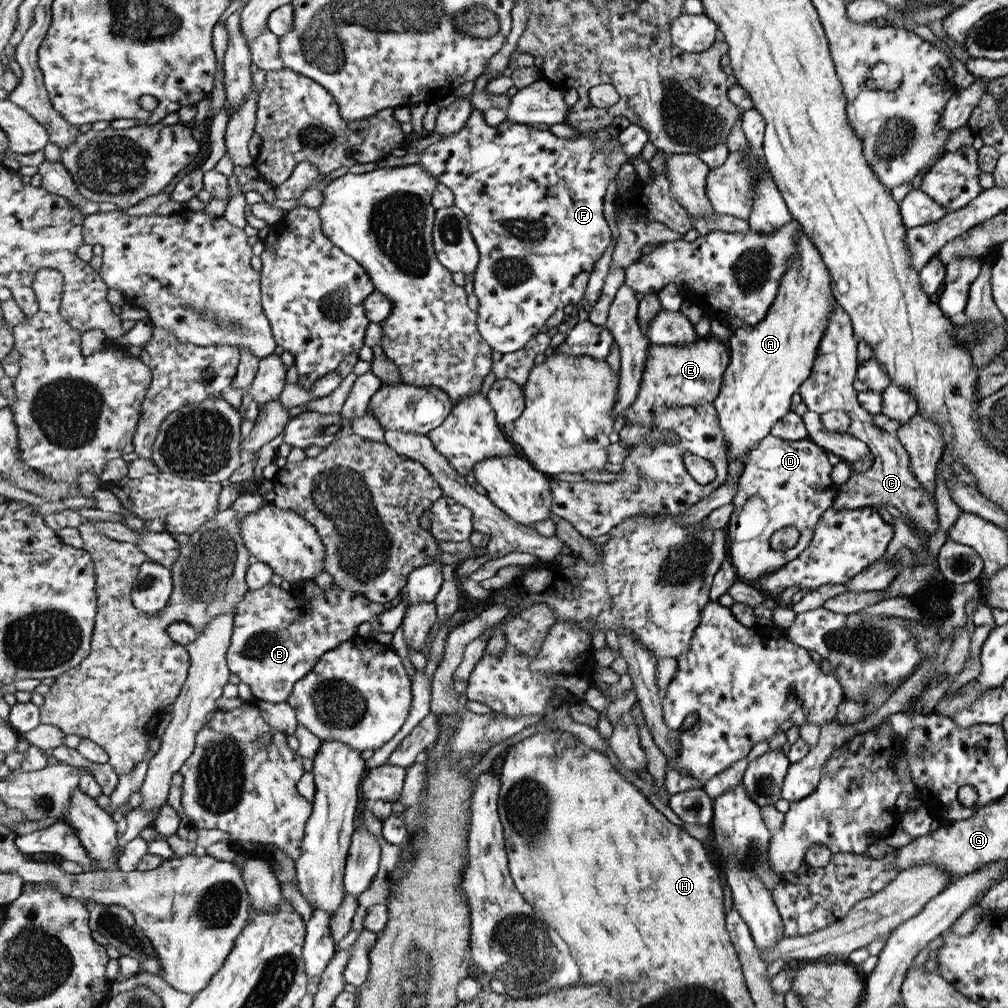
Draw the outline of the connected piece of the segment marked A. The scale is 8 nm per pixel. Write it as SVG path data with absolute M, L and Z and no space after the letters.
M802 230L798 246L798 254L792 258L783 276L766 319L754 327L731 331L728 344L732 362L724 374L719 396L712 402L728 443L728 460L740 460L746 464L748 454L759 447L759 442L771 434L774 424L792 410L792 396L799 392L800 386L814 370L824 331L835 310L830 269L815 241Z

